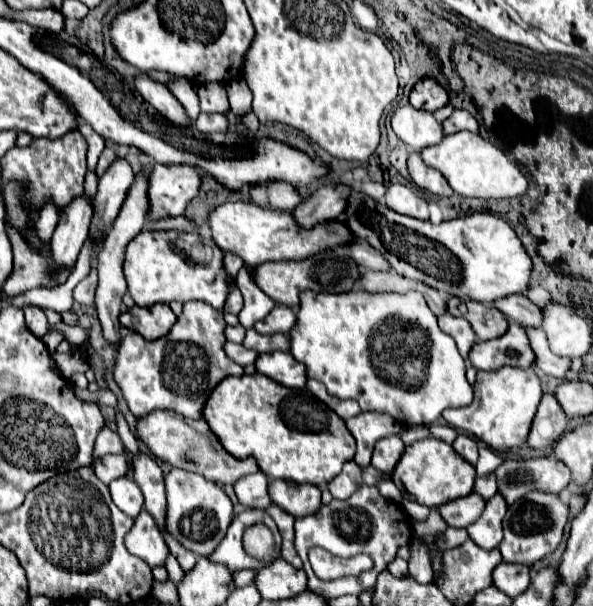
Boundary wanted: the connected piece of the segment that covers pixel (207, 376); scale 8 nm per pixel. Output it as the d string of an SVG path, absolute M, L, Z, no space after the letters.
M186 302L174 328L158 338L146 340L138 332L130 332L116 348L114 382L120 386L130 412L138 418L154 410L180 412L186 418L202 420L202 406L210 392L226 376L242 376L244 368L226 358L224 314L212 310L204 302Z

